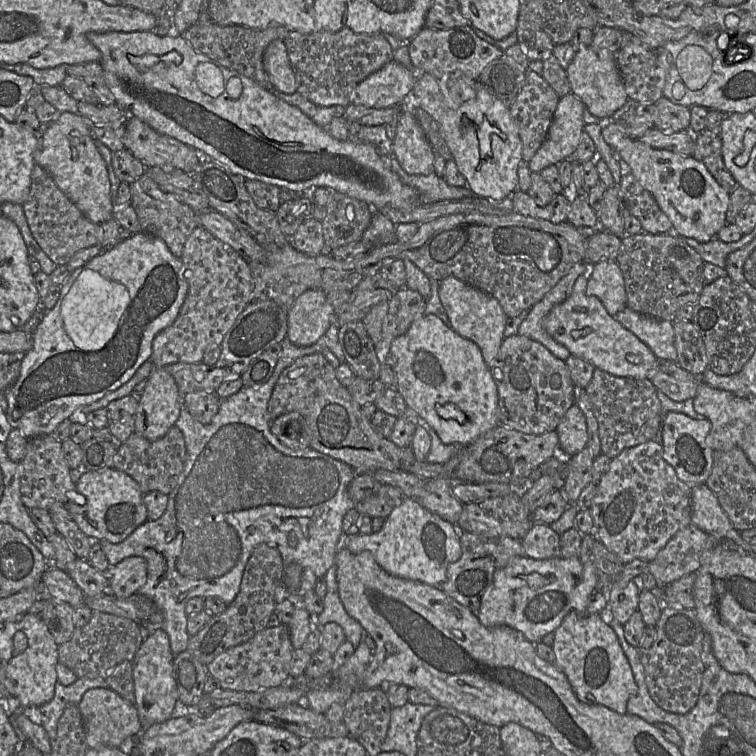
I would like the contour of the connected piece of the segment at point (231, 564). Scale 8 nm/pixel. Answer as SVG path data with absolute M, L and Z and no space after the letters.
M286 337L281 347L270 379L259 386L244 386L223 399L218 413L209 424L196 421L182 405L175 425L185 438L185 467L176 486L168 494L165 512L157 520L145 521L119 543L98 541L110 566L130 556L140 556L146 560L147 580L139 592L154 602L161 614L161 621L142 623L140 626L145 637L157 629L163 629L169 637L173 656L188 648L187 601L193 597L217 597L230 604L239 592L246 563L257 545L265 543L277 548L284 568L291 563L302 567L301 584L296 594L289 592L283 583L278 585L275 592L276 603L289 598L296 606L301 604L300 597L313 590L317 582L323 579L334 565L337 552L343 547L343 517L356 507L348 494L348 485L356 476L355 470L345 462L311 447L294 450L282 444L271 431L268 411L272 391L281 373L298 358L322 352L323 339L310 346L298 346Z

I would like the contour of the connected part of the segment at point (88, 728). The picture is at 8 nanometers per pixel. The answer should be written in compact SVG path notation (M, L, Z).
M109 688L89 689L83 695L78 708L84 721L86 744L89 749L102 747L124 749L129 745L133 747L134 741L142 732L142 724L136 705L129 703Z

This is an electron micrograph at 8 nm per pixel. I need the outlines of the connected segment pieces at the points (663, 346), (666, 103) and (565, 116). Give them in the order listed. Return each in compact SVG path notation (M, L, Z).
M629 307L619 311L614 318L647 345L659 361L676 362L673 320L645 316Z
M661 97L655 103L654 126L666 132L690 129L690 107L674 103L666 97Z
M572 92L560 97L545 141L527 162L532 172L573 159L584 132L585 111L582 100Z

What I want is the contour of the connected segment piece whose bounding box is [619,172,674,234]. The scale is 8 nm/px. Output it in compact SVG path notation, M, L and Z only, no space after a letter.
M631 172L622 177L619 186L624 206L640 220L643 232L667 234L674 230L671 220L661 210L652 193Z

